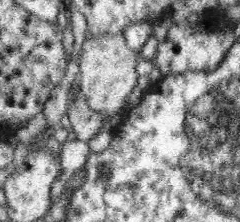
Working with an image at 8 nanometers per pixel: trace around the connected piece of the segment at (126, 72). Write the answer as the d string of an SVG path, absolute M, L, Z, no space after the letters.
M107 34L86 38L80 52L79 84L80 92L93 110L102 116L109 117L116 113L124 113L123 103L137 85L136 65L138 53L131 49L123 34Z

